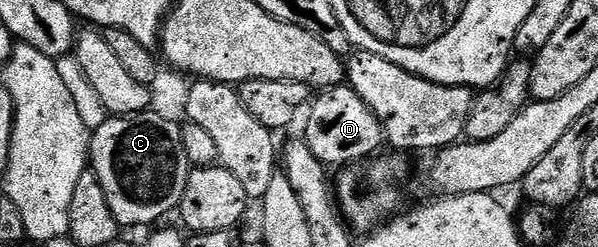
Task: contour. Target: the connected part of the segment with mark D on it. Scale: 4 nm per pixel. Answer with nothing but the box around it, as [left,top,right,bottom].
[304,85,384,169]

